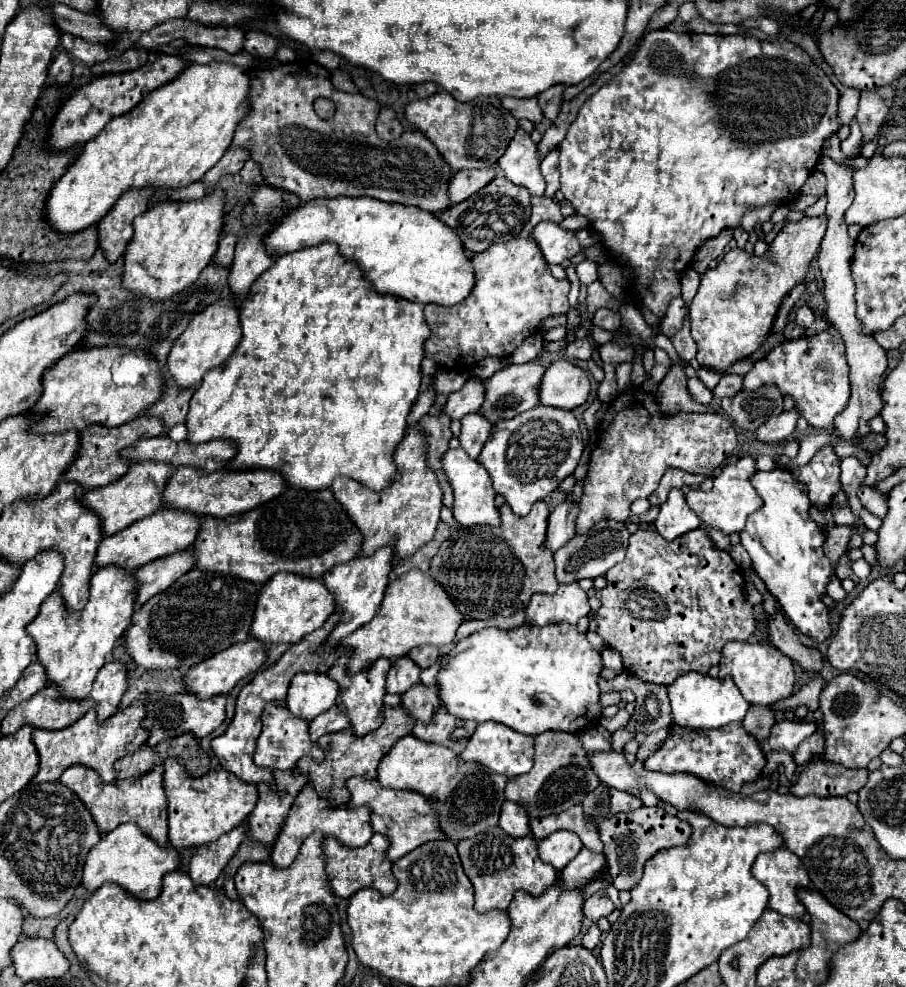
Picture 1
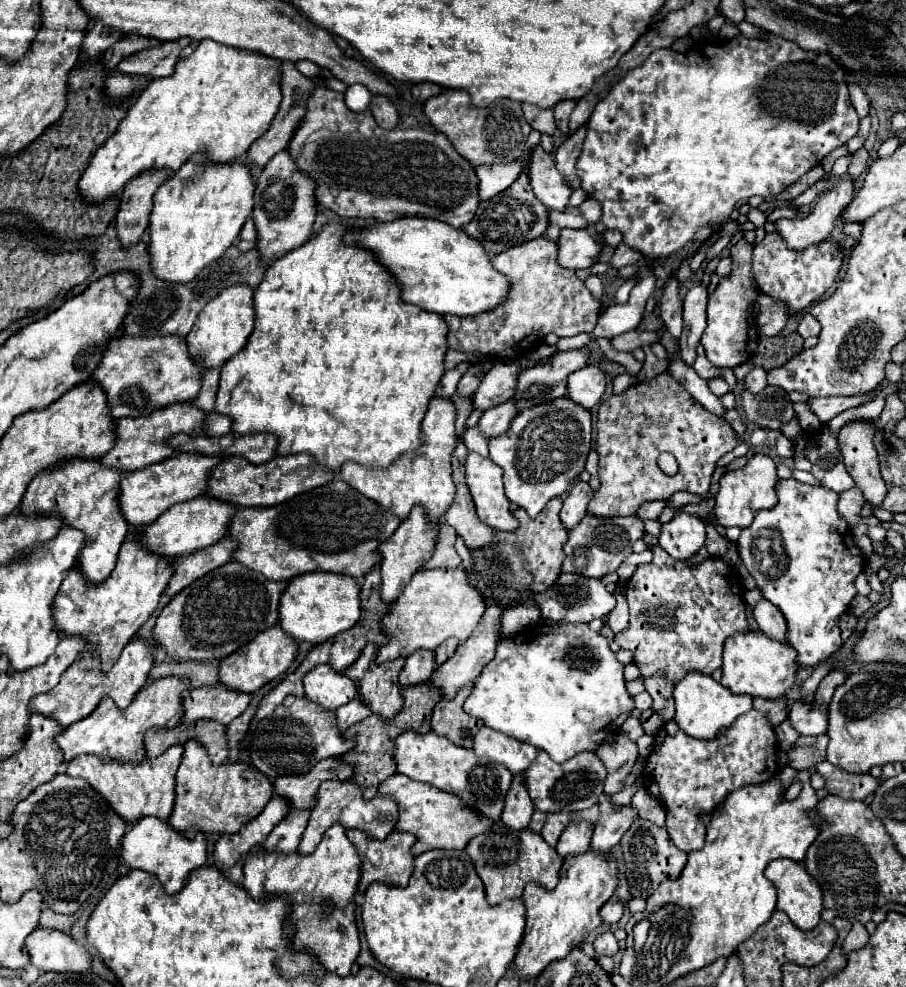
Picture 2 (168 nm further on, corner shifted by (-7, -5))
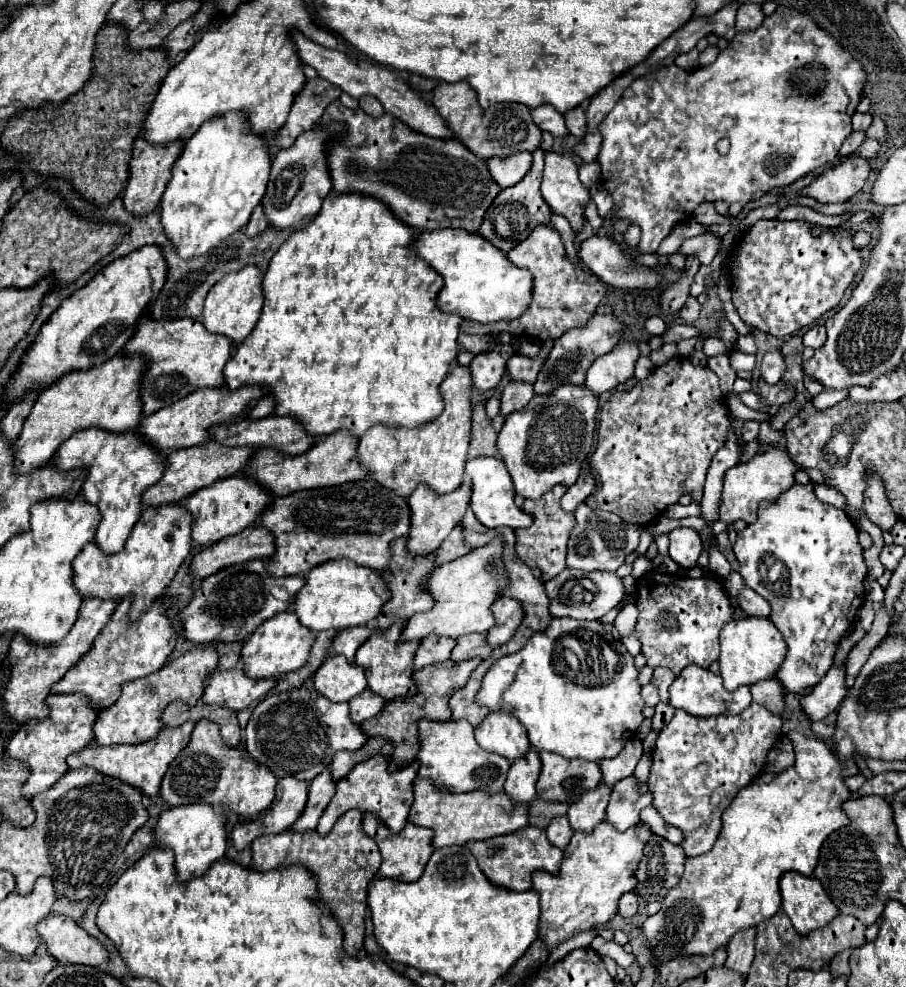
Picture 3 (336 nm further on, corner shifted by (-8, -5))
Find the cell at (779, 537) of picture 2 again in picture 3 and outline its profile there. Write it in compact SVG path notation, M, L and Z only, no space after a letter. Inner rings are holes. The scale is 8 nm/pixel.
M796 483L778 499L764 501L760 505L756 523L738 533L734 555L740 563L738 573L742 575L744 583L770 603L770 619L780 629L788 645L786 659L776 673L778 683L782 683L782 687L792 693L814 687L832 667L838 643L854 625L856 613L866 597L864 579L868 575L868 569L862 557L862 547L858 543L858 529L842 509L822 503L814 493L812 483ZM766 557L772 557L774 565L766 565Z

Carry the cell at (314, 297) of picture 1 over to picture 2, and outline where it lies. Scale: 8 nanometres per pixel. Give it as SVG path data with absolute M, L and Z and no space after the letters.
M327 223L305 245L289 251L287 255L275 259L269 265L263 281L255 289L255 329L245 349L241 349L241 353L237 353L233 359L229 359L221 367L215 411L231 419L231 433L235 435L257 435L257 433L275 435L279 457L309 453L315 459L315 463L321 465L325 471L339 471L341 465L347 461L365 465L369 469L387 469L389 465L393 465L393 461L397 461L405 453L415 451L423 443L421 421L427 413L429 399L433 397L433 391L439 379L443 377L443 357L447 351L447 325L441 315L429 313L417 305L409 305L401 301L399 285L385 269L381 269L381 265L377 263L371 251L365 251L361 247L343 245L341 237L345 233L345 227L349 225Z

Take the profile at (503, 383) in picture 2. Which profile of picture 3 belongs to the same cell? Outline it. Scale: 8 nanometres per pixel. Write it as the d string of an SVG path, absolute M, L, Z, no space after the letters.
M544 341L542 347L540 347L538 357L528 357L528 355L520 355L520 353L512 355L508 365L506 365L506 371L510 373L510 379L512 381L534 383L536 377L538 377L538 371L544 365L546 355L550 355L550 349L552 349L552 341Z

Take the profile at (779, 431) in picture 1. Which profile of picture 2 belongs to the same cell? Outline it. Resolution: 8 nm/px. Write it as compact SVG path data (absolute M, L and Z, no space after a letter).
M867 393L867 395L859 395L859 397L815 397L807 401L807 407L819 417L821 423L831 421L835 415L851 409L851 407L859 407L867 401L871 401L875 397L875 393Z

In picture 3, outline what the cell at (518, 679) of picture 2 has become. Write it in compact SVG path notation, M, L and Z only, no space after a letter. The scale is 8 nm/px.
M570 617L554 619L550 629L532 635L518 653L498 659L484 675L476 701L490 711L508 711L516 715L528 731L530 745L538 751L552 751L568 759L582 757L588 761L616 757L636 735L636 729L644 721L642 709L646 707L640 697L634 657L630 657L620 643L620 637L610 633L600 621L578 621Z

